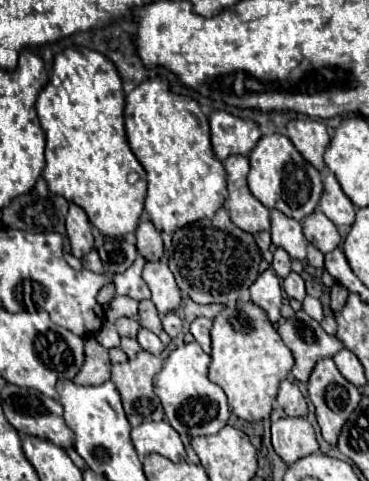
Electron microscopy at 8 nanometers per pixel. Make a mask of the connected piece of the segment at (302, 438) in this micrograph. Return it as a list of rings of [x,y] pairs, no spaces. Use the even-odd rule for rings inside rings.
[[[283,417],[271,423],[271,442],[287,465],[319,451],[315,431],[305,417]]]

